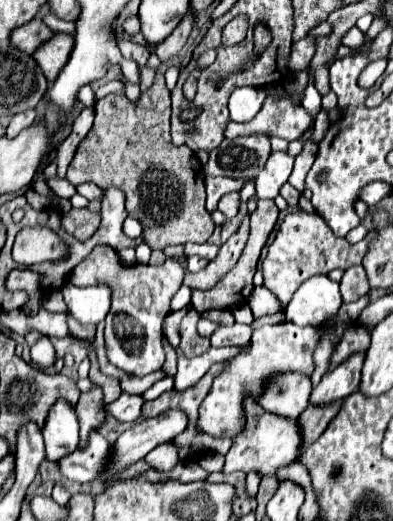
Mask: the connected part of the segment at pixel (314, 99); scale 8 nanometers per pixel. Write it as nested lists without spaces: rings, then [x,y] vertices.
[[[308,69],[307,72],[308,72],[309,80],[308,80],[307,88],[305,89],[304,92],[302,105],[312,114],[313,119],[315,120],[317,114],[321,110],[322,96],[315,88],[313,70]]]

